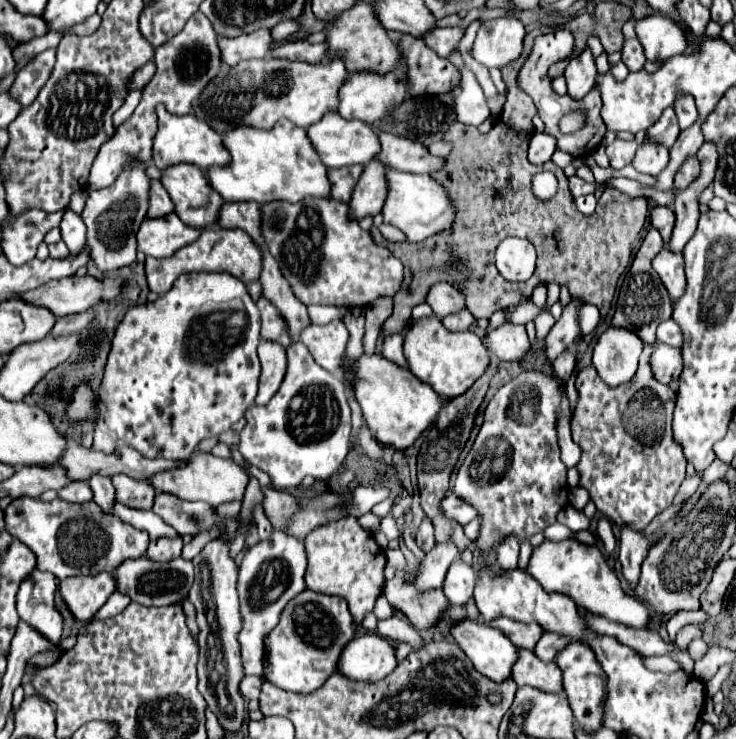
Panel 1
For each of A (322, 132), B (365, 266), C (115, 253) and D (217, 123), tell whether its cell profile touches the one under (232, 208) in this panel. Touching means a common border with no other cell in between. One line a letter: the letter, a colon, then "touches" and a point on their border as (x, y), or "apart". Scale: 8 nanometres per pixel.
A: apart
B: touches (260, 226)
C: apart
D: apart

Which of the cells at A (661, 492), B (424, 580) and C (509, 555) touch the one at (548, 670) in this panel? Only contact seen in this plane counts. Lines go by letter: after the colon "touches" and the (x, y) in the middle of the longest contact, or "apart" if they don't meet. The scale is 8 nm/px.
A: apart
B: apart
C: apart

